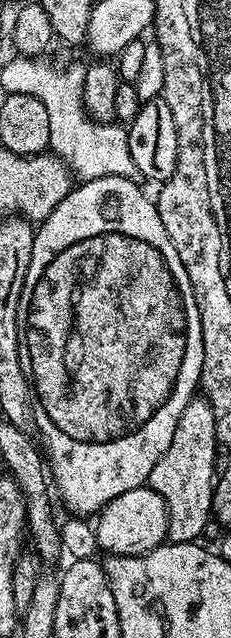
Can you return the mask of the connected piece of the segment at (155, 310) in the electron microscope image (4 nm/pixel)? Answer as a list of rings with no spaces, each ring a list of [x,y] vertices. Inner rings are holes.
[[[107,176],[107,177],[106,177],[106,178],[98,178],[98,179],[97,179],[97,180],[90,180],[90,181],[87,181],[87,182],[80,182],[80,183],[77,183],[77,184],[76,184],[76,185],[75,185],[75,187],[73,187],[73,189],[72,189],[72,191],[70,191],[70,192],[68,192],[68,193],[67,193],[67,194],[66,194],[66,198],[62,198],[62,202],[58,202],[58,206],[54,206],[54,210],[53,210],[53,211],[52,211],[52,213],[51,213],[51,214],[49,214],[49,216],[47,216],[47,217],[46,217],[46,218],[45,218],[45,220],[41,220],[41,221],[39,221],[39,224],[38,224],[38,227],[37,227],[37,228],[36,228],[36,229],[35,229],[35,232],[34,232],[34,246],[33,246],[33,247],[32,247],[32,253],[31,253],[31,254],[30,254],[30,266],[29,266],[29,267],[28,267],[28,269],[27,269],[27,270],[26,270],[26,278],[25,278],[25,279],[24,279],[24,285],[23,285],[23,286],[22,286],[22,294],[21,294],[21,295],[20,295],[20,301],[19,301],[19,302],[18,302],[18,346],[19,346],[19,347],[20,347],[20,350],[21,350],[21,353],[22,353],[22,356],[23,356],[23,359],[24,359],[24,360],[25,360],[25,361],[26,361],[26,371],[27,371],[27,373],[28,373],[28,378],[29,378],[29,381],[31,381],[31,383],[32,383],[32,395],[33,395],[33,397],[34,397],[34,428],[35,428],[35,431],[36,431],[36,432],[37,432],[37,433],[38,433],[38,432],[39,432],[39,431],[40,431],[40,436],[41,436],[41,437],[40,437],[40,436],[39,436],[39,439],[40,439],[40,440],[41,440],[41,441],[42,441],[42,444],[43,444],[43,440],[42,440],[42,439],[44,439],[44,444],[45,444],[45,445],[44,445],[44,444],[43,444],[43,447],[44,447],[44,448],[45,448],[45,449],[46,449],[46,460],[47,460],[47,463],[48,463],[48,464],[49,464],[49,465],[50,465],[50,476],[51,476],[51,479],[52,479],[52,480],[53,480],[53,481],[54,481],[54,488],[55,488],[55,491],[56,491],[56,488],[57,488],[57,490],[58,490],[58,491],[60,491],[60,496],[61,496],[61,498],[62,498],[62,499],[64,499],[64,504],[65,504],[65,506],[66,506],[66,507],[68,507],[68,508],[69,508],[69,510],[70,510],[70,511],[72,511],[72,512],[92,512],[92,513],[91,513],[91,514],[96,514],[96,513],[99,513],[99,511],[100,511],[100,509],[102,509],[102,508],[105,508],[105,507],[106,507],[106,505],[108,505],[108,504],[109,504],[109,503],[110,503],[110,502],[111,502],[111,500],[113,500],[113,499],[114,499],[114,498],[118,498],[118,494],[126,494],[126,490],[134,490],[134,489],[135,489],[135,488],[143,488],[143,487],[145,487],[145,485],[147,485],[147,483],[148,483],[148,475],[149,475],[149,474],[150,474],[150,470],[154,470],[154,462],[155,462],[155,461],[156,461],[156,459],[158,459],[158,457],[160,457],[160,456],[161,456],[161,455],[162,455],[162,454],[166,454],[166,446],[170,446],[170,442],[171,442],[171,441],[172,441],[172,439],[173,439],[173,438],[174,438],[174,426],[178,426],[178,415],[176,415],[176,414],[169,414],[169,416],[168,416],[168,417],[167,417],[167,418],[166,418],[166,419],[165,419],[165,420],[163,420],[163,421],[162,421],[162,422],[161,422],[161,423],[160,423],[160,425],[158,425],[158,433],[159,433],[159,432],[160,432],[160,440],[152,440],[152,439],[148,439],[148,438],[145,438],[145,439],[142,439],[142,440],[135,440],[135,441],[134,441],[134,442],[122,442],[122,443],[121,443],[121,444],[108,444],[108,445],[107,445],[107,446],[101,446],[101,448],[95,448],[95,447],[94,447],[94,446],[93,446],[93,444],[76,444],[76,439],[75,439],[75,438],[74,438],[74,437],[73,437],[73,434],[75,434],[75,432],[76,432],[76,427],[75,427],[75,426],[73,426],[73,424],[71,424],[71,423],[69,423],[69,425],[68,425],[68,432],[60,432],[60,428],[56,428],[56,424],[52,424],[52,400],[64,400],[64,399],[63,399],[63,398],[61,398],[61,397],[60,397],[60,392],[61,392],[61,391],[62,391],[62,390],[63,390],[63,389],[64,389],[64,387],[62,387],[62,386],[61,386],[61,385],[60,385],[60,380],[70,380],[70,370],[68,370],[68,366],[70,366],[70,364],[69,364],[69,361],[68,361],[68,360],[64,360],[64,359],[62,359],[62,357],[61,357],[61,356],[60,356],[60,352],[36,352],[36,324],[40,324],[40,320],[45,320],[45,318],[46,318],[46,317],[47,317],[47,316],[51,316],[51,315],[53,315],[53,313],[52,313],[52,311],[50,311],[50,309],[48,309],[48,308],[44,308],[44,299],[45,299],[45,296],[36,296],[36,280],[40,280],[40,272],[44,272],[44,264],[48,264],[48,260],[52,260],[52,256],[56,256],[56,252],[60,252],[60,248],[64,248],[64,244],[72,244],[72,240],[76,240],[76,236],[80,236],[80,237],[81,237],[81,238],[82,238],[82,237],[83,237],[83,236],[90,236],[90,235],[93,235],[93,234],[98,234],[98,240],[96,240],[96,242],[100,242],[100,245],[99,245],[99,246],[94,246],[94,247],[93,247],[93,248],[91,248],[91,249],[90,249],[90,252],[91,252],[91,255],[92,255],[92,256],[96,256],[96,261],[94,261],[94,262],[93,262],[93,264],[91,264],[91,263],[89,263],[89,264],[88,264],[88,265],[87,265],[87,268],[86,268],[86,279],[85,279],[85,280],[84,280],[84,281],[83,281],[83,283],[81,283],[81,284],[80,284],[80,285],[79,285],[79,288],[78,288],[78,291],[77,291],[77,293],[76,293],[76,298],[75,298],[75,301],[74,301],[74,332],[75,332],[75,335],[76,335],[76,336],[77,336],[77,337],[78,337],[78,336],[79,336],[79,335],[80,335],[80,344],[81,344],[81,348],[80,348],[80,361],[78,361],[78,362],[77,362],[77,364],[76,364],[76,370],[75,370],[75,372],[74,372],[74,374],[73,374],[73,373],[72,373],[72,377],[71,377],[71,380],[70,380],[70,395],[69,395],[69,397],[68,397],[68,399],[67,399],[67,402],[68,402],[68,419],[69,419],[69,421],[71,421],[71,420],[72,420],[72,419],[73,419],[73,418],[75,418],[75,417],[76,417],[76,412],[78,412],[78,414],[80,414],[80,416],[82,416],[82,420],[80,420],[80,422],[88,422],[88,424],[90,424],[90,422],[92,422],[92,424],[98,424],[98,422],[104,422],[104,424],[108,424],[108,428],[100,428],[100,432],[108,432],[108,436],[124,436],[124,434],[118,434],[118,432],[120,432],[120,430],[122,430],[122,422],[120,422],[120,414],[118,414],[118,408],[116,408],[116,406],[118,406],[118,394],[106,394],[106,378],[104,378],[104,376],[110,376],[110,378],[108,378],[108,380],[116,380],[116,378],[112,378],[112,376],[176,376],[176,368],[178,368],[178,358],[180,358],[180,352],[184,352],[184,354],[194,354],[194,346],[195,346],[195,345],[194,345],[194,344],[196,344],[196,346],[200,346],[200,345],[203,345],[203,342],[204,342],[204,339],[203,339],[203,338],[202,338],[202,322],[201,322],[201,321],[200,321],[200,307],[199,307],[199,306],[197,306],[197,305],[196,305],[196,295],[195,295],[195,293],[192,293],[192,292],[191,292],[191,291],[190,291],[190,290],[189,290],[189,287],[188,287],[188,284],[187,284],[187,279],[188,279],[188,275],[187,275],[187,274],[186,274],[186,266],[185,266],[185,265],[184,265],[184,264],[181,264],[181,263],[180,263],[180,259],[179,259],[179,258],[178,258],[178,250],[174,250],[174,242],[170,242],[170,238],[169,238],[169,237],[168,237],[168,235],[167,235],[167,234],[166,234],[166,230],[165,230],[165,229],[164,229],[164,227],[163,227],[163,226],[162,226],[162,218],[161,218],[161,217],[160,217],[160,215],[159,215],[159,214],[158,214],[158,210],[157,210],[157,209],[156,209],[156,205],[155,205],[155,203],[154,203],[154,200],[153,200],[153,197],[152,197],[152,196],[151,196],[151,195],[150,195],[150,196],[149,196],[149,197],[148,197],[148,196],[147,196],[147,194],[146,194],[146,193],[144,193],[144,192],[143,192],[143,190],[142,190],[142,189],[140,189],[140,188],[139,188],[139,187],[140,187],[140,186],[141,186],[141,185],[140,185],[140,184],[139,184],[139,183],[137,183],[137,181],[135,181],[135,180],[127,180],[127,179],[126,179],[126,178],[118,178],[118,177],[117,177],[117,176]],[[106,230],[130,230],[130,231],[134,231],[134,232],[135,232],[135,233],[134,233],[134,235],[132,235],[132,236],[130,236],[130,233],[128,233],[128,236],[126,236],[126,234],[124,234],[124,236],[122,236],[122,238],[116,238],[116,236],[114,236],[114,234],[112,234],[112,238],[108,238],[108,236],[107,236],[107,235],[106,235],[106,232],[105,232],[105,231],[106,231]],[[143,232],[156,232],[156,240],[154,240],[154,239],[152,239],[152,238],[150,238],[150,237],[148,237],[148,236],[146,236],[146,235],[144,235],[144,234],[143,234]]]

